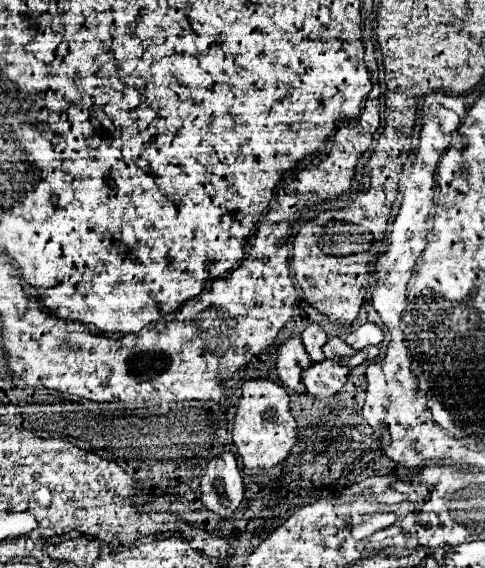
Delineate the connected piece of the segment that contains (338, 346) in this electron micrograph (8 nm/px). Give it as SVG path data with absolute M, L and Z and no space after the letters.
M332 337L328 340L327 344L323 346L323 352L325 352L325 356L327 356L327 358L329 358L329 356L338 356L342 358L345 356L352 356L356 351L342 338Z

